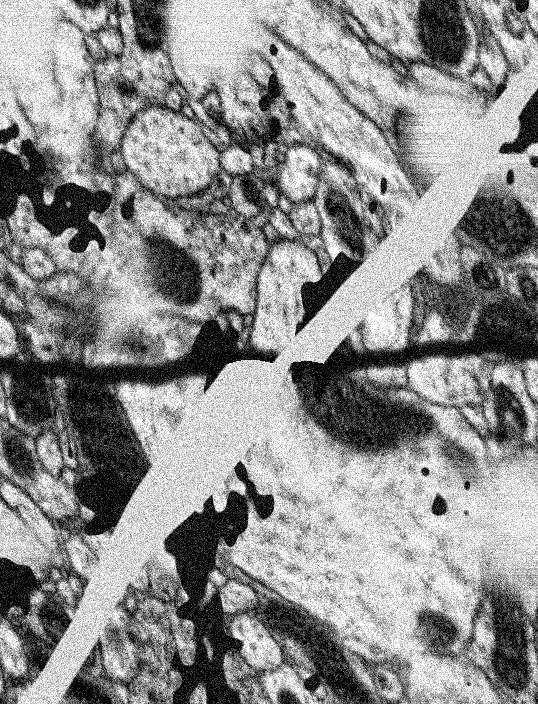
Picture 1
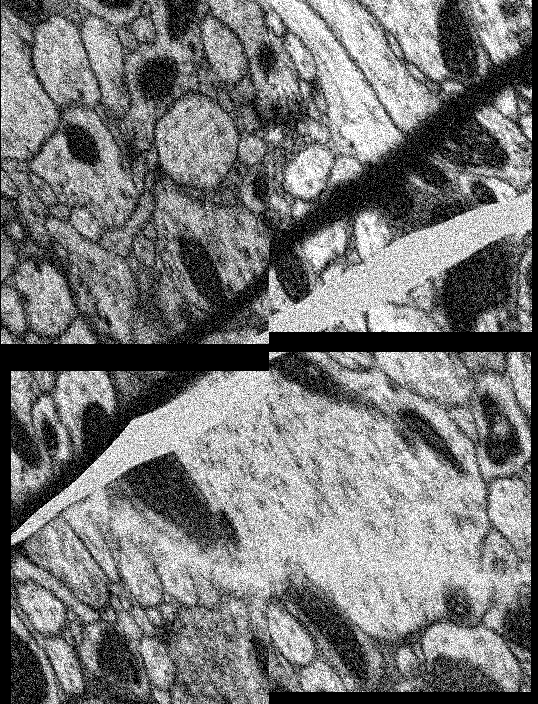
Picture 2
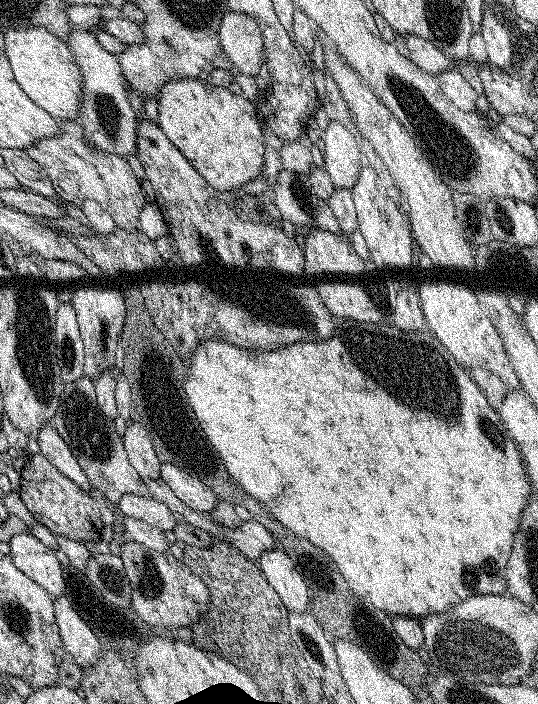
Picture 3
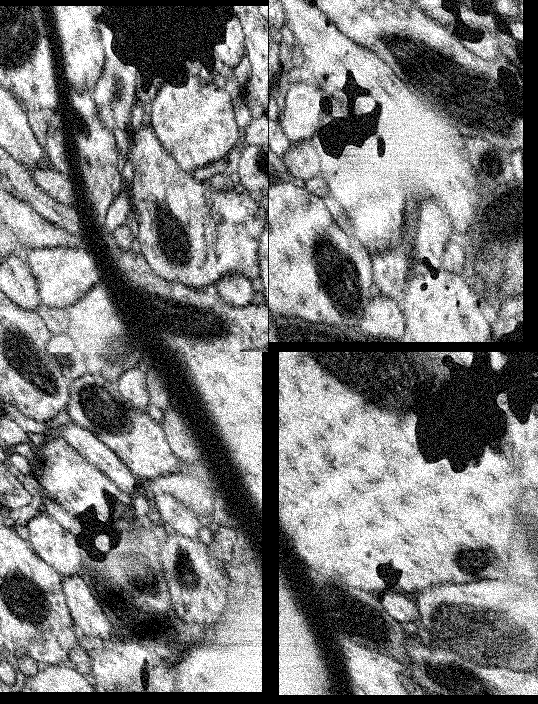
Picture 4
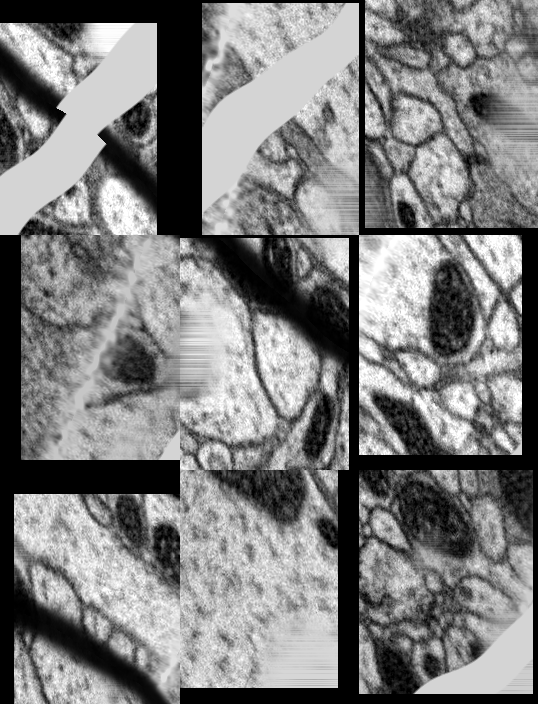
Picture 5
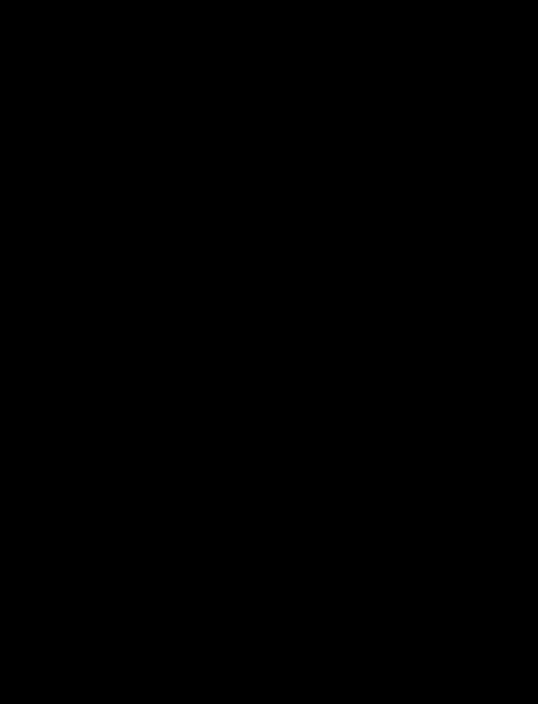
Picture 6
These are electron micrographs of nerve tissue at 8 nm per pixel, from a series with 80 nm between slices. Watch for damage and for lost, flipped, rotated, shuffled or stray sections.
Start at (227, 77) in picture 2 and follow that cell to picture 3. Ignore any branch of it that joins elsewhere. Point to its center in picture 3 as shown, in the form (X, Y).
(241, 36)

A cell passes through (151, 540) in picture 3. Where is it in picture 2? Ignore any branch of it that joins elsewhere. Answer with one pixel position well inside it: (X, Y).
(139, 575)

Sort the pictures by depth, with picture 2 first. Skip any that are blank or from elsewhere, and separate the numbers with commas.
2, 1, 4, 3, 5

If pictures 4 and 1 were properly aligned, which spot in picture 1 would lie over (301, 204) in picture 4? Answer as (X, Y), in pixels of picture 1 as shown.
(306, 261)

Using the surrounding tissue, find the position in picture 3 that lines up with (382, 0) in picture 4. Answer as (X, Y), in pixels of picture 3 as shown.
(388, 42)

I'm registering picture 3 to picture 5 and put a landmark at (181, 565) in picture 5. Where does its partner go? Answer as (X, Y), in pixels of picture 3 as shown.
(374, 481)

